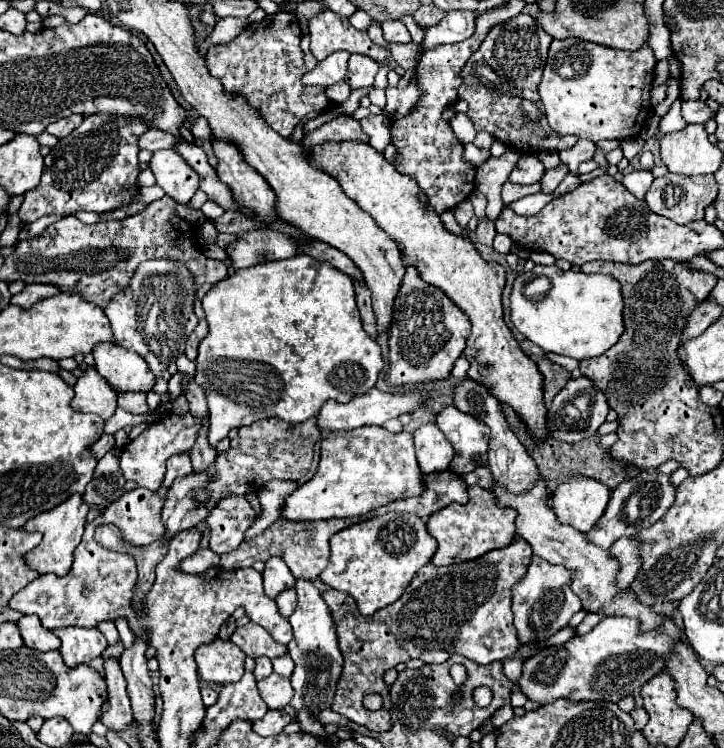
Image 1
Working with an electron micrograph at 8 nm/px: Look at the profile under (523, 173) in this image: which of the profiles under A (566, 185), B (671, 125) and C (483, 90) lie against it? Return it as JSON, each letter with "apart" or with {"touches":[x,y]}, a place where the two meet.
{"A":"apart","B":"apart","C":{"touches":[529,153]}}

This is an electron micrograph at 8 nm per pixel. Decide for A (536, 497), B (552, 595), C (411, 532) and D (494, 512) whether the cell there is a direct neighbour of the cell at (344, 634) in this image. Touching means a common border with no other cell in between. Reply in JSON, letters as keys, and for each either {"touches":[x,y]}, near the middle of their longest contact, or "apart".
{"A":{"touches":[526,542]},"B":{"touches":[511,602]},"C":{"touches":[383,606]},"D":{"touches":[475,558]}}

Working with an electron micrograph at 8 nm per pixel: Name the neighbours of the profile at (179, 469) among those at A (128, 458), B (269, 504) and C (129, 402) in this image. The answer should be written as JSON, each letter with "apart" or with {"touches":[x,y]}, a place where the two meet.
{"A":{"touches":[166,461]},"B":"apart","C":"apart"}

